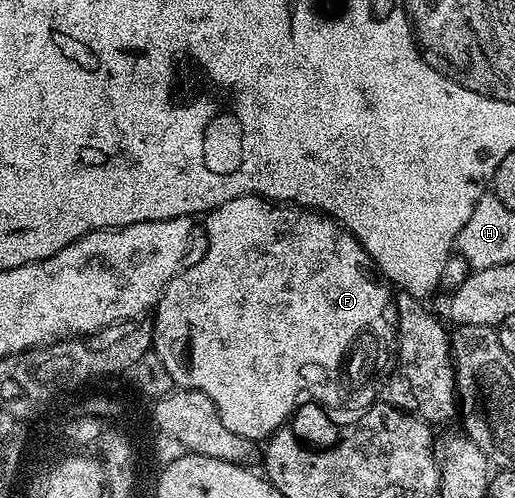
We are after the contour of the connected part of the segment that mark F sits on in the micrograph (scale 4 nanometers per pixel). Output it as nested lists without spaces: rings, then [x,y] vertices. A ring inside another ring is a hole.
[[[240,195],[219,205],[214,211],[208,212],[203,222],[205,222],[205,235],[209,238],[209,244],[205,247],[205,256],[198,263],[190,262],[188,266],[178,271],[177,276],[170,281],[161,295],[161,300],[155,308],[157,320],[151,324],[152,350],[156,351],[159,361],[167,365],[167,373],[171,373],[174,384],[178,388],[196,389],[211,397],[223,425],[227,425],[231,433],[239,433],[239,437],[247,441],[253,439],[265,441],[274,431],[288,424],[295,410],[293,391],[297,391],[297,371],[301,371],[305,363],[337,363],[337,355],[345,351],[345,343],[349,343],[349,339],[353,339],[353,335],[357,335],[357,331],[361,331],[361,327],[365,327],[369,319],[377,319],[377,315],[381,315],[381,303],[391,303],[391,295],[385,292],[386,284],[379,278],[372,259],[359,240],[340,223],[319,211],[274,203],[262,199],[260,195]]]

